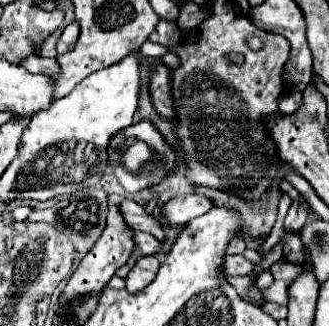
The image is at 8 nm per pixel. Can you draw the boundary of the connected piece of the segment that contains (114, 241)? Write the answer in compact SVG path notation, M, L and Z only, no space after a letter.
M110 202L106 228L104 228L100 240L98 240L98 242L94 244L94 248L84 256L84 260L82 260L80 266L78 266L78 270L76 270L76 272L72 274L72 278L68 280L66 290L64 290L62 298L60 298L60 306L68 306L68 302L70 302L72 298L90 294L92 290L102 290L102 288L108 284L108 280L114 276L114 272L116 272L118 268L122 268L122 266L128 262L132 250L134 250L134 232L126 226L126 220L122 218L122 212L118 210L118 204Z

